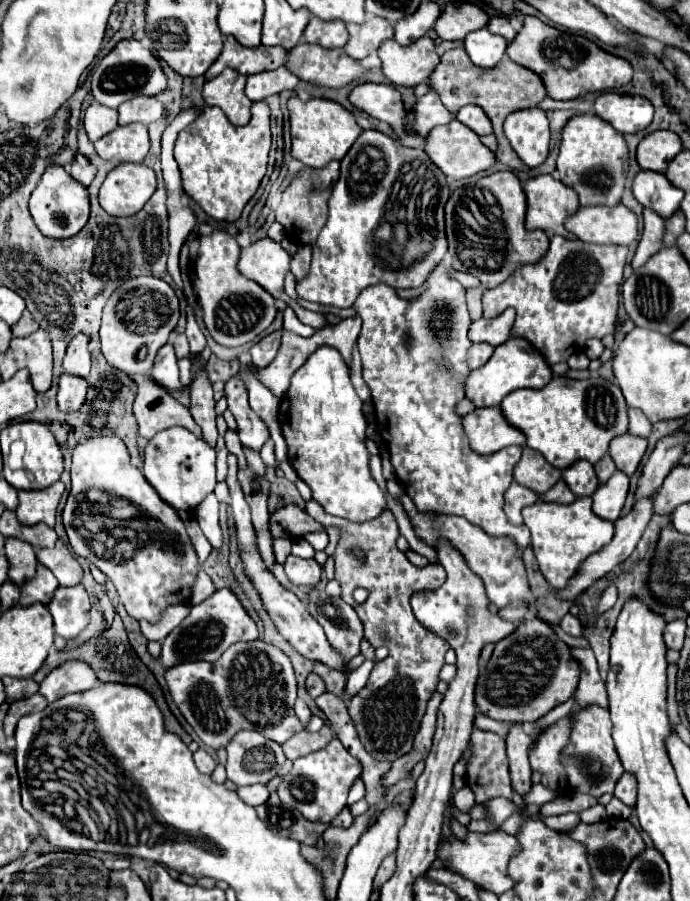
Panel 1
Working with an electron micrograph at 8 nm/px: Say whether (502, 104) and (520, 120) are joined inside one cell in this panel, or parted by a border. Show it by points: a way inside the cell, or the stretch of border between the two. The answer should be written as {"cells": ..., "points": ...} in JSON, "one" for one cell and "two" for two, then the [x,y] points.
{"cells":"two","points":[[529,169],[512,150],[504,134],[503,123],[516,110],[538,107]]}

